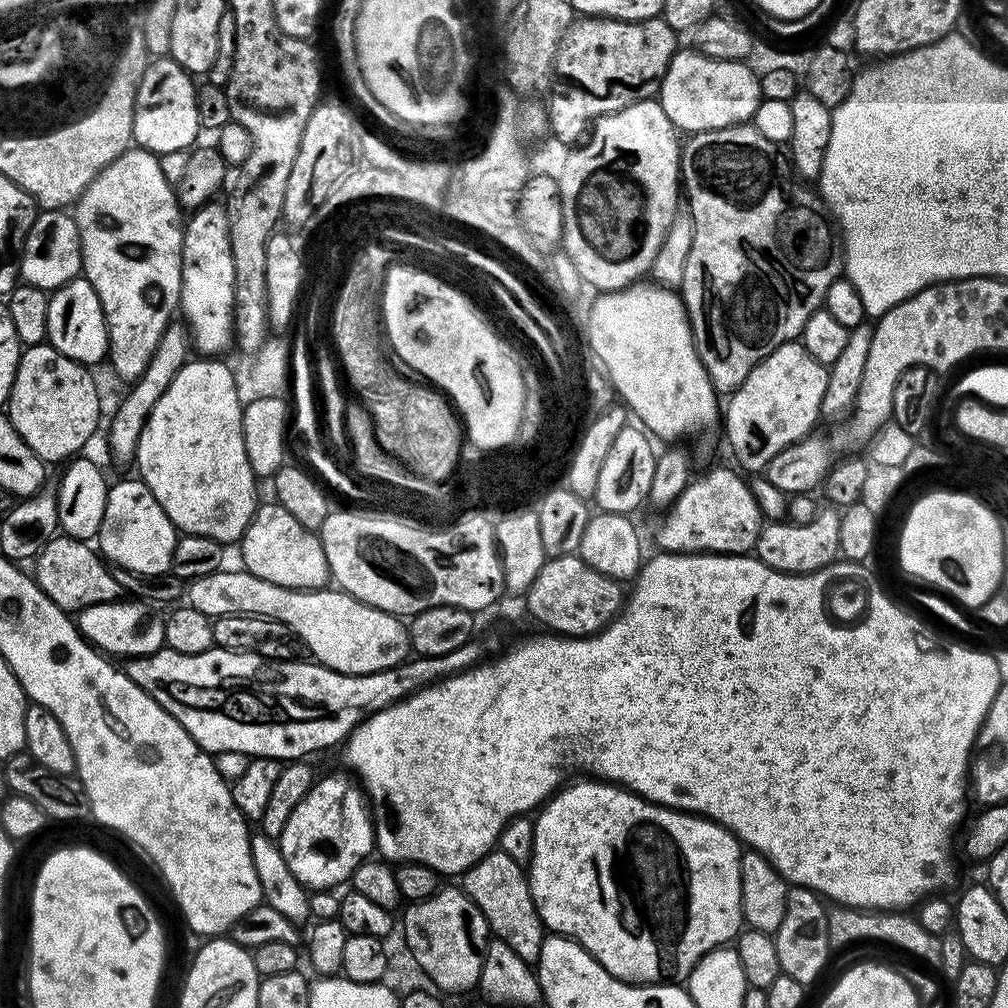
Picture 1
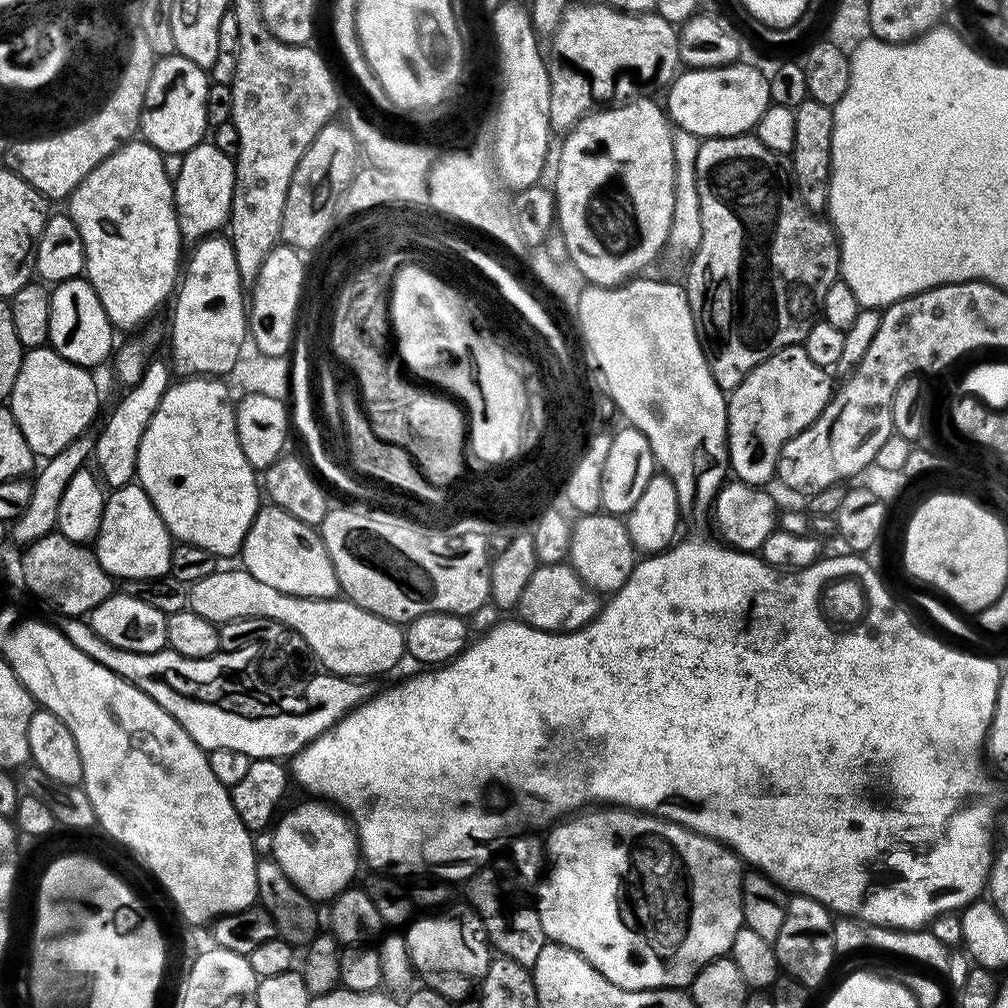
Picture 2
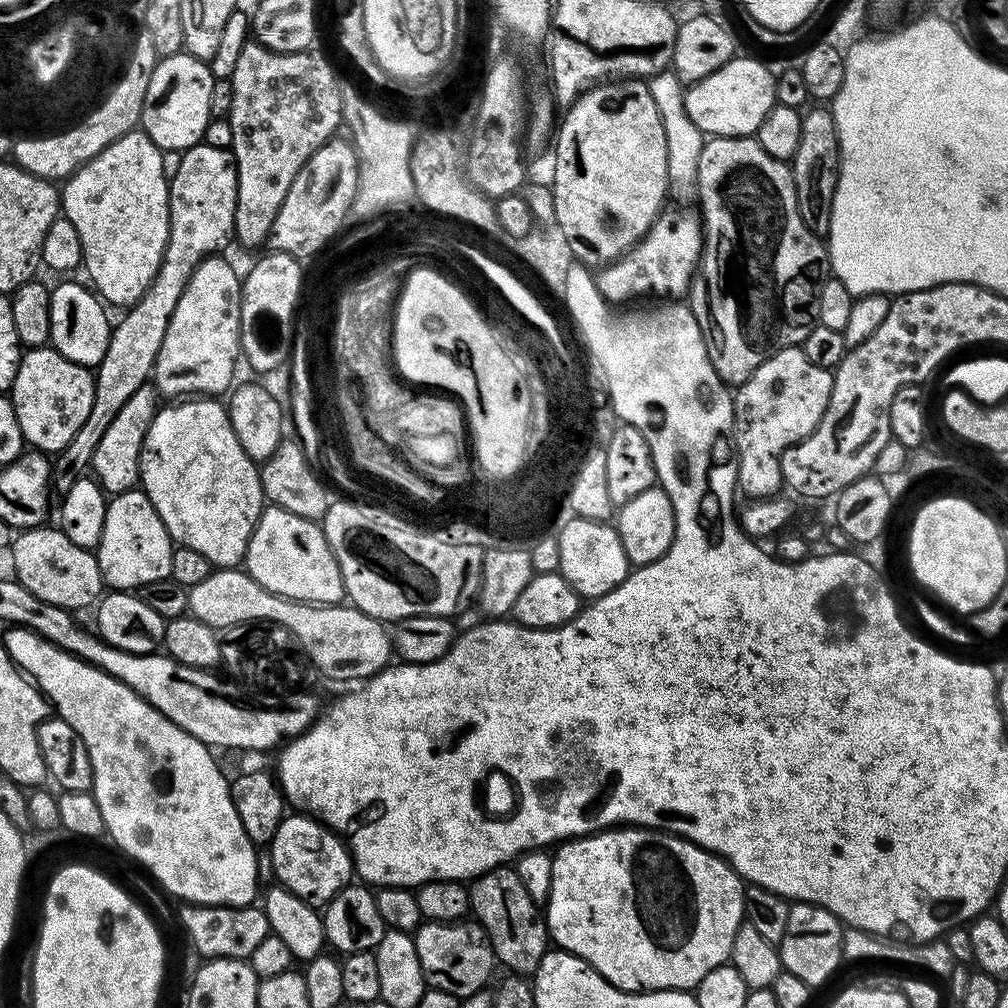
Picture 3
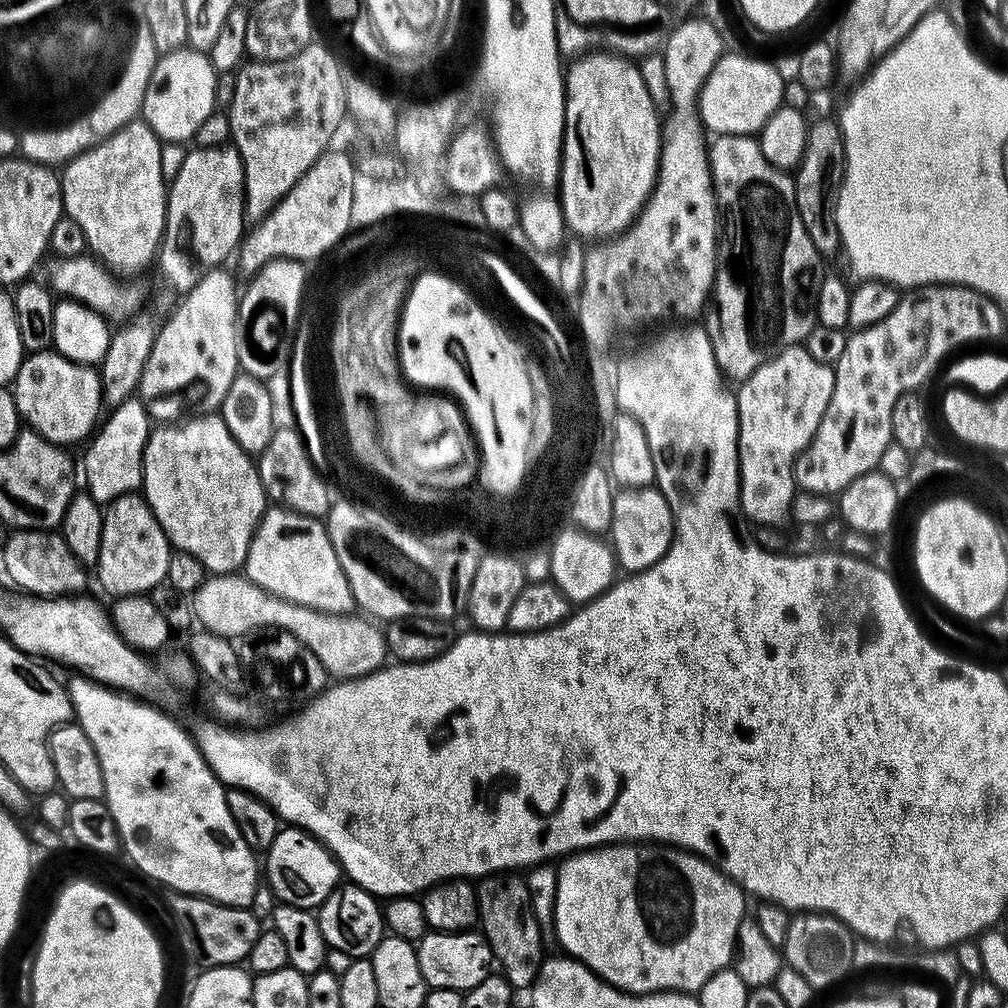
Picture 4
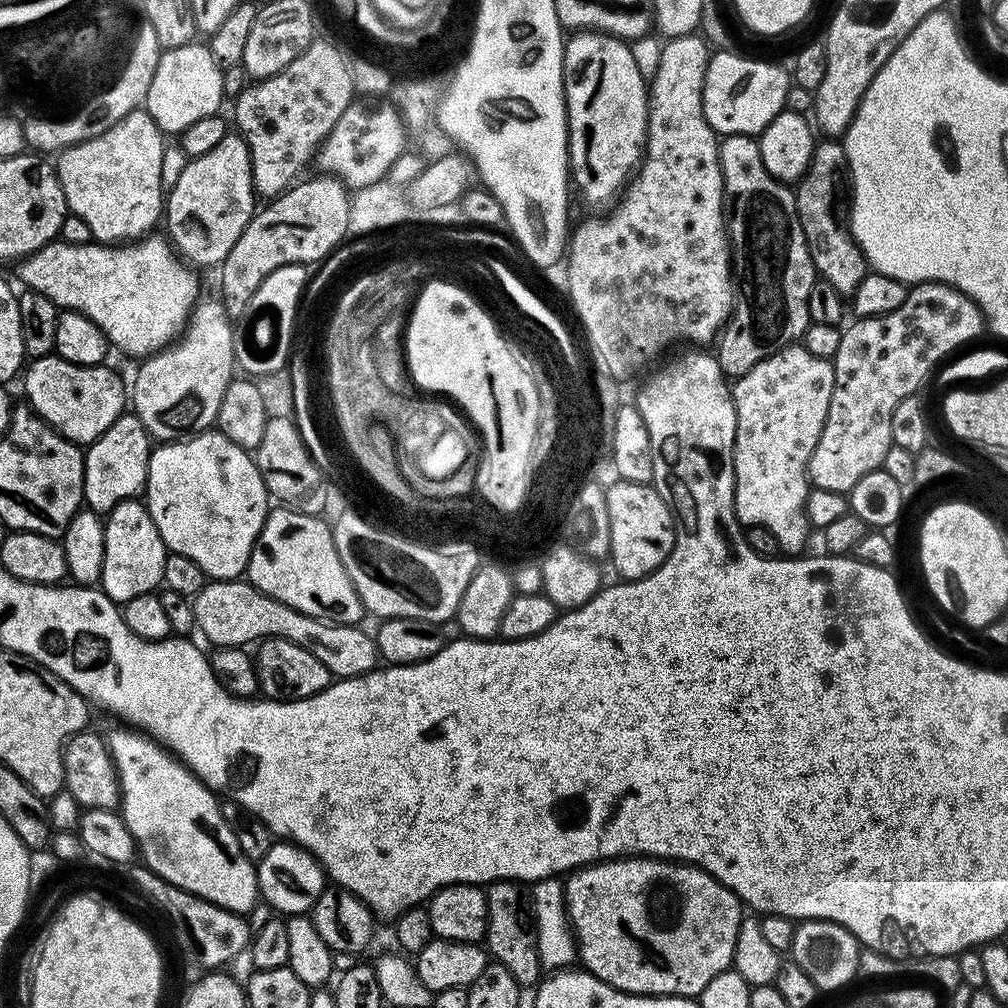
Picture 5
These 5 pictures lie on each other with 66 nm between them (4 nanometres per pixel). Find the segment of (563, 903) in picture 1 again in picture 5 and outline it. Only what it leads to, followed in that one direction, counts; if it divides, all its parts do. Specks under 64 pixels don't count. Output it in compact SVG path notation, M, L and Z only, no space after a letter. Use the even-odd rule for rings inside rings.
M629 856L577 868L563 881L563 885L564 902L570 928L578 945L579 959L581 961L584 959L583 967L602 982L606 982L612 988L617 988L620 992L631 992L633 996L687 996L696 998L699 997L702 990L706 990L710 978L718 978L718 974L732 968L734 946L738 938L738 926L742 919L742 913L740 913L742 905L740 899L728 887L719 884L711 874L702 868L650 856Z

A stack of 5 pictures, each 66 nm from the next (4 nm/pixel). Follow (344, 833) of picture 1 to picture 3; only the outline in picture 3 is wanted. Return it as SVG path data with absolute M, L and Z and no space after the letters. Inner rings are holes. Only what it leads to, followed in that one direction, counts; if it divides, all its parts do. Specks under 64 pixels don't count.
M285 815L278 826L278 834L274 834L270 851L272 872L276 875L275 883L313 906L329 904L334 894L341 892L354 876L352 854L347 843L314 816Z

